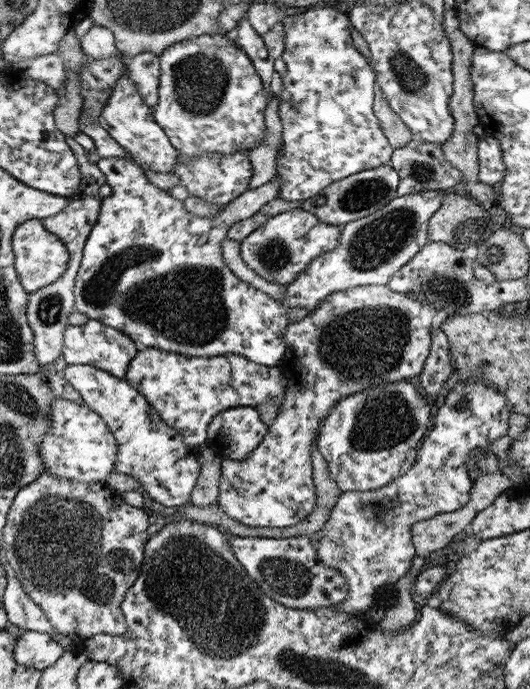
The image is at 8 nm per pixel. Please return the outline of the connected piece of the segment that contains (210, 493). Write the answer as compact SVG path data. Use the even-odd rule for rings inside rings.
M208 446L196 448L200 452L200 476L190 497L190 505L208 506L218 500L222 462L216 460L216 453Z

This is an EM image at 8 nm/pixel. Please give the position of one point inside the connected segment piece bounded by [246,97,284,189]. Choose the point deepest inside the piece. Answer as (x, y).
(263, 157)

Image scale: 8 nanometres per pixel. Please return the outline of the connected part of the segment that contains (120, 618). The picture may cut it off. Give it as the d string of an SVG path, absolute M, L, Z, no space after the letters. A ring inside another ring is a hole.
M43 471L36 480L26 484L14 497L12 506L8 510L4 531L2 531L2 550L6 561L6 566L12 570L16 578L20 581L26 594L44 611L44 615L50 621L50 625L56 633L62 635L77 635L83 640L92 635L122 635L126 633L126 620L121 610L121 604L126 596L126 592L136 582L140 576L144 562L144 551L148 543L148 526L150 526L150 517L142 508L133 507L127 504L122 496L105 481L100 482L78 482L72 479L56 477L48 471Z

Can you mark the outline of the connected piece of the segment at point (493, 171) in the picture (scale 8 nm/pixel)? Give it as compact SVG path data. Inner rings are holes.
M490 135L482 137L479 140L477 156L479 182L497 187L505 176L498 138Z

